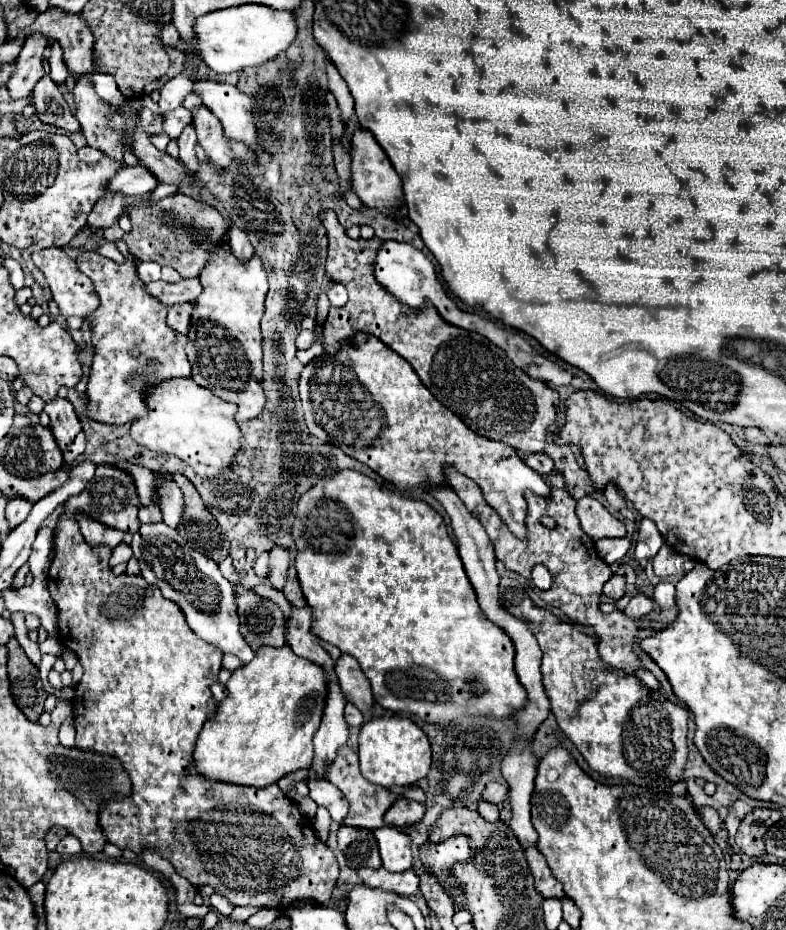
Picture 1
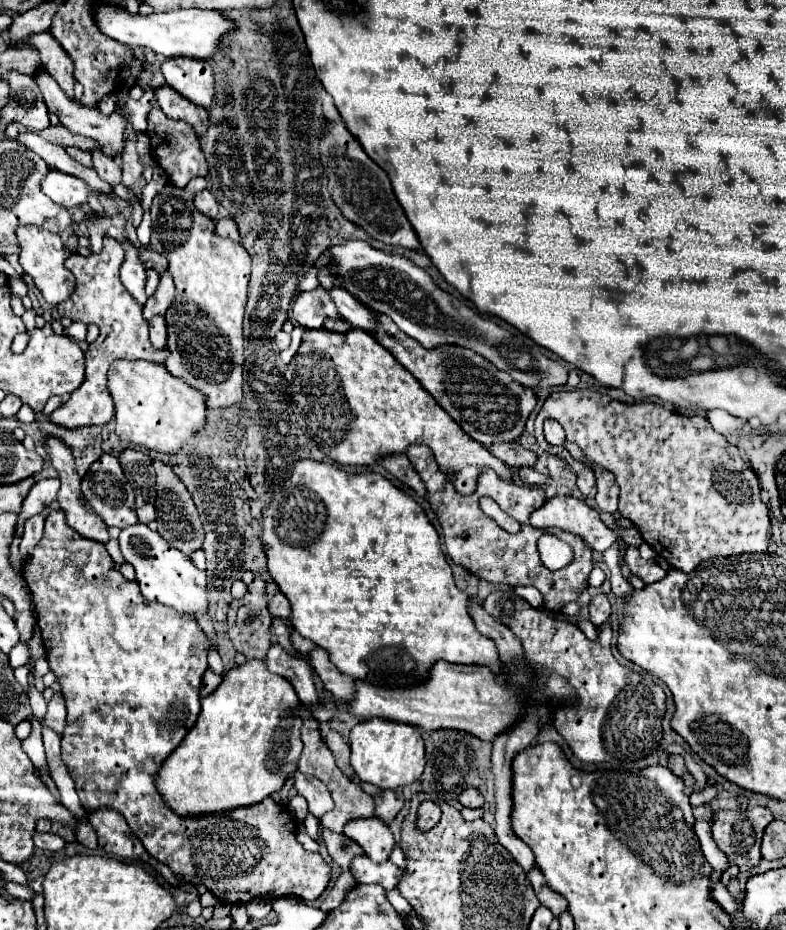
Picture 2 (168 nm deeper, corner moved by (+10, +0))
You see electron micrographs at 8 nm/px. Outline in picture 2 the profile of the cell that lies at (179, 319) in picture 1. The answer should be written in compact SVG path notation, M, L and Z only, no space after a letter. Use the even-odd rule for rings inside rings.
M154 316L150 320L150 342L154 344L154 348L166 346L166 322L162 316Z

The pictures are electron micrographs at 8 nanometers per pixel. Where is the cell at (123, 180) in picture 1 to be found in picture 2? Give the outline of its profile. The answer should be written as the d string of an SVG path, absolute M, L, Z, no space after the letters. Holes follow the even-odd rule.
M50 170L40 184L42 192L54 200L56 204L62 204L64 208L74 208L74 206L82 206L88 200L88 194L96 194L88 184L84 184L82 180L70 176L70 174L62 174L58 170Z

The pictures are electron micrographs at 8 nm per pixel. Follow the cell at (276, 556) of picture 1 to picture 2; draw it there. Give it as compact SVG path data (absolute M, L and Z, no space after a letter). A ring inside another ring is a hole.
M256 578L244 598L232 600L228 610L228 636L246 658L264 658L270 648L270 622L266 610L266 584Z

